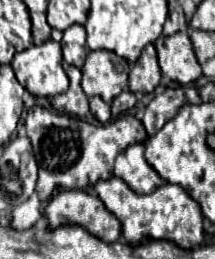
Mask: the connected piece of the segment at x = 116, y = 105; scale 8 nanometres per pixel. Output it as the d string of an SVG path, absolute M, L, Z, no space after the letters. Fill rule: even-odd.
M124 90L120 96L114 98L114 102L112 102L112 114L120 116L120 114L128 112L134 106L136 106L136 96L130 90Z

